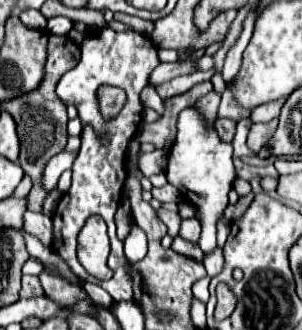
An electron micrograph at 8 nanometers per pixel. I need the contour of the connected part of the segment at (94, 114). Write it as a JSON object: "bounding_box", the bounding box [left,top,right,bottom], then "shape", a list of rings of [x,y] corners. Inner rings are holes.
{"bounding_box":[53,28,159,302],"shape":[[[111,28],[99,30],[91,36],[87,36],[81,44],[81,60],[71,70],[65,72],[63,78],[57,84],[57,94],[65,104],[75,104],[79,110],[79,118],[83,120],[83,132],[81,132],[81,148],[79,156],[73,166],[73,184],[63,194],[57,212],[55,212],[55,238],[53,238],[53,250],[69,264],[69,268],[83,278],[85,282],[97,284],[105,288],[115,302],[121,300],[133,300],[133,288],[131,278],[127,278],[125,272],[125,254],[123,254],[123,242],[115,234],[115,222],[113,216],[121,202],[123,184],[127,178],[125,160],[127,160],[127,142],[137,134],[137,126],[141,122],[141,100],[139,94],[147,86],[149,74],[159,66],[159,48],[153,44],[151,38],[137,34],[133,30],[127,32],[115,32]],[[99,86],[117,86],[127,92],[127,102],[121,108],[121,112],[113,118],[105,118],[99,110],[97,90]],[[93,214],[103,216],[103,220],[109,226],[109,238],[111,238],[111,256],[109,256],[109,268],[113,270],[111,280],[99,280],[85,272],[85,268],[77,260],[77,230],[83,228],[85,220]]]}

